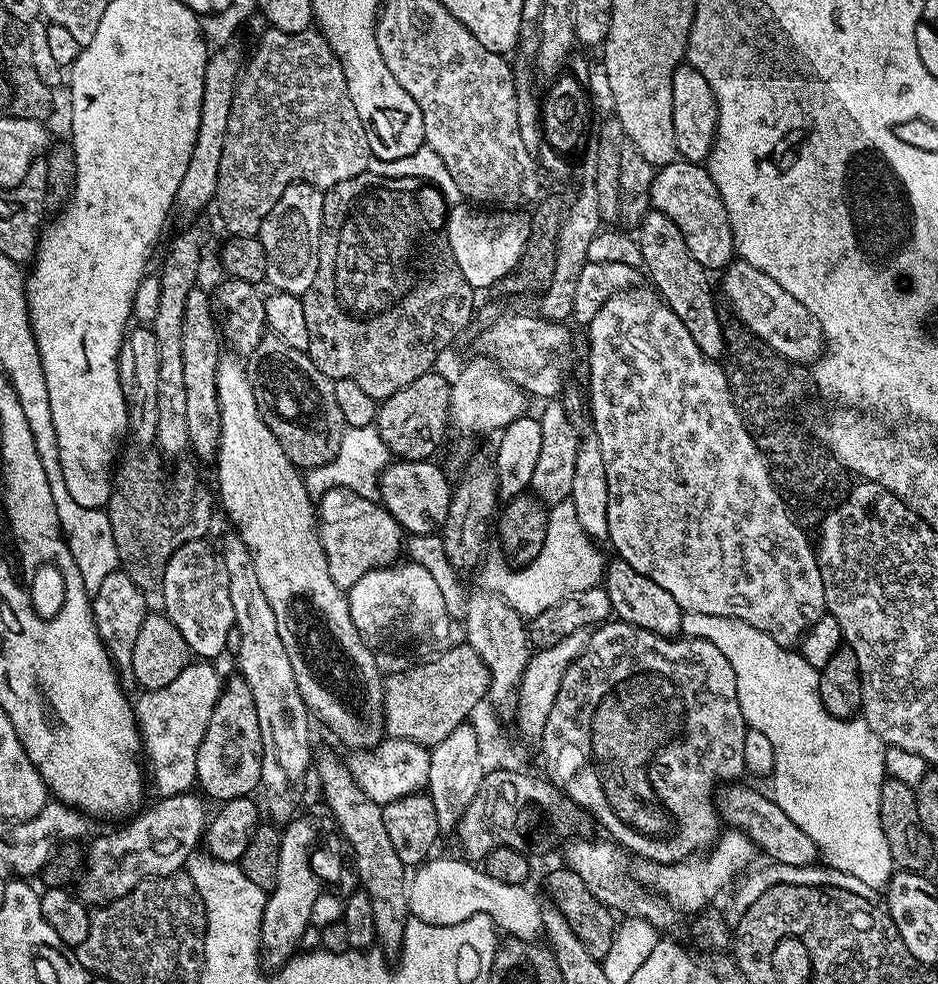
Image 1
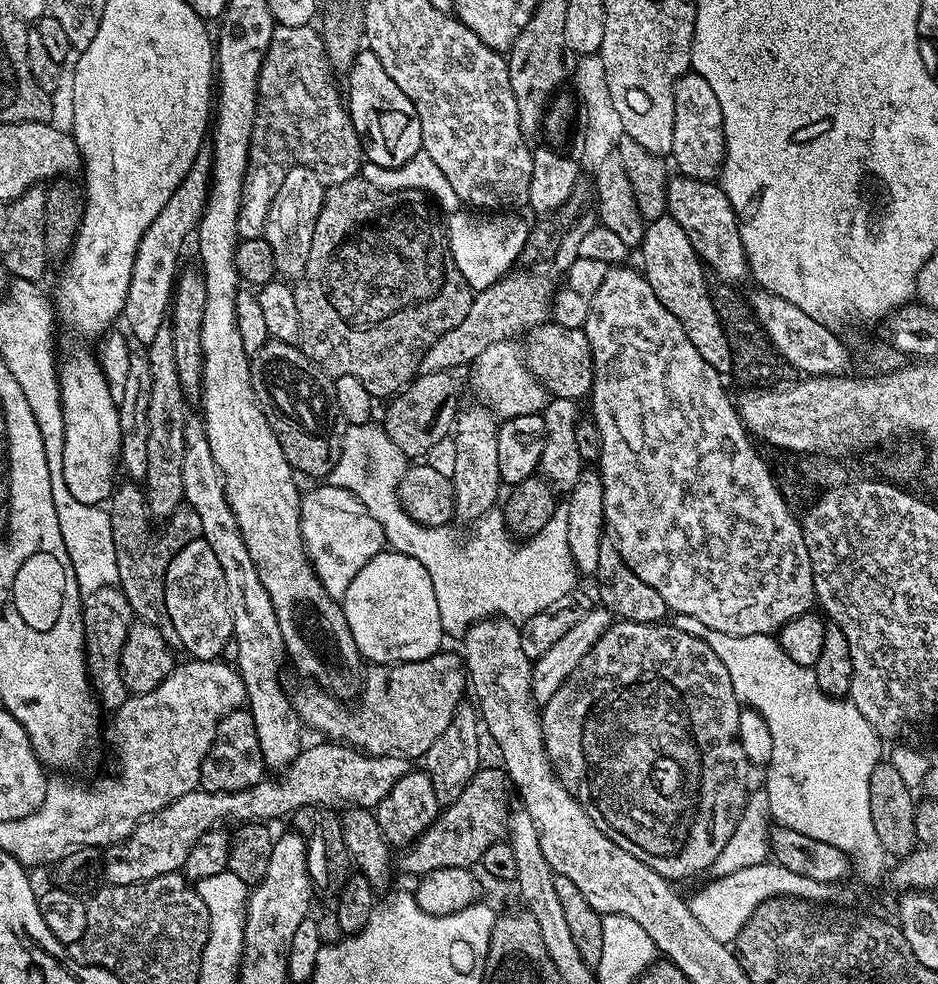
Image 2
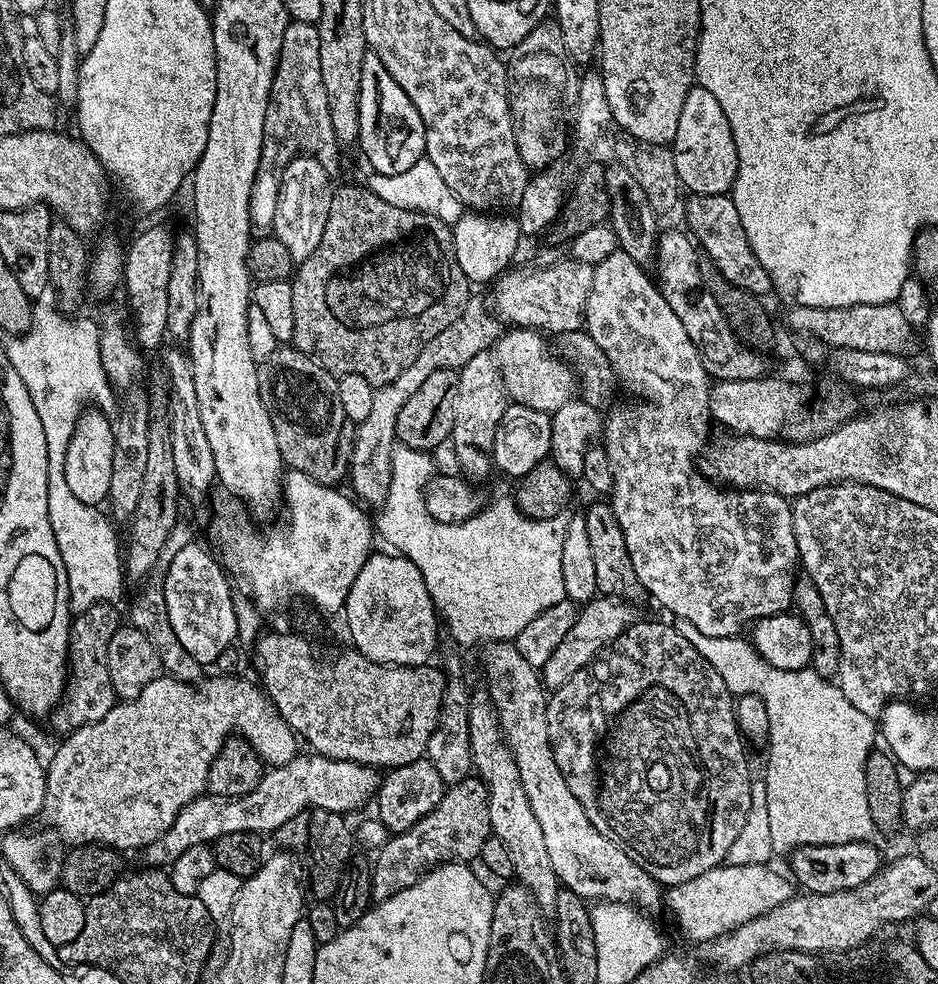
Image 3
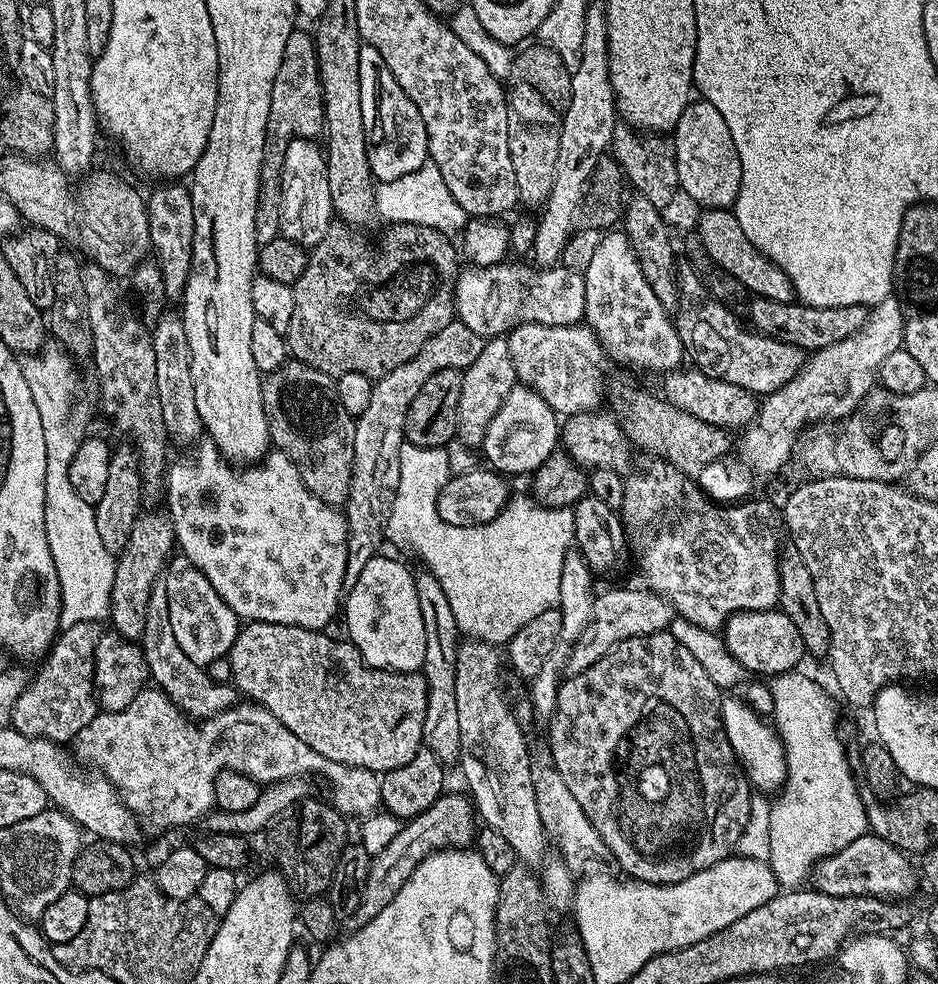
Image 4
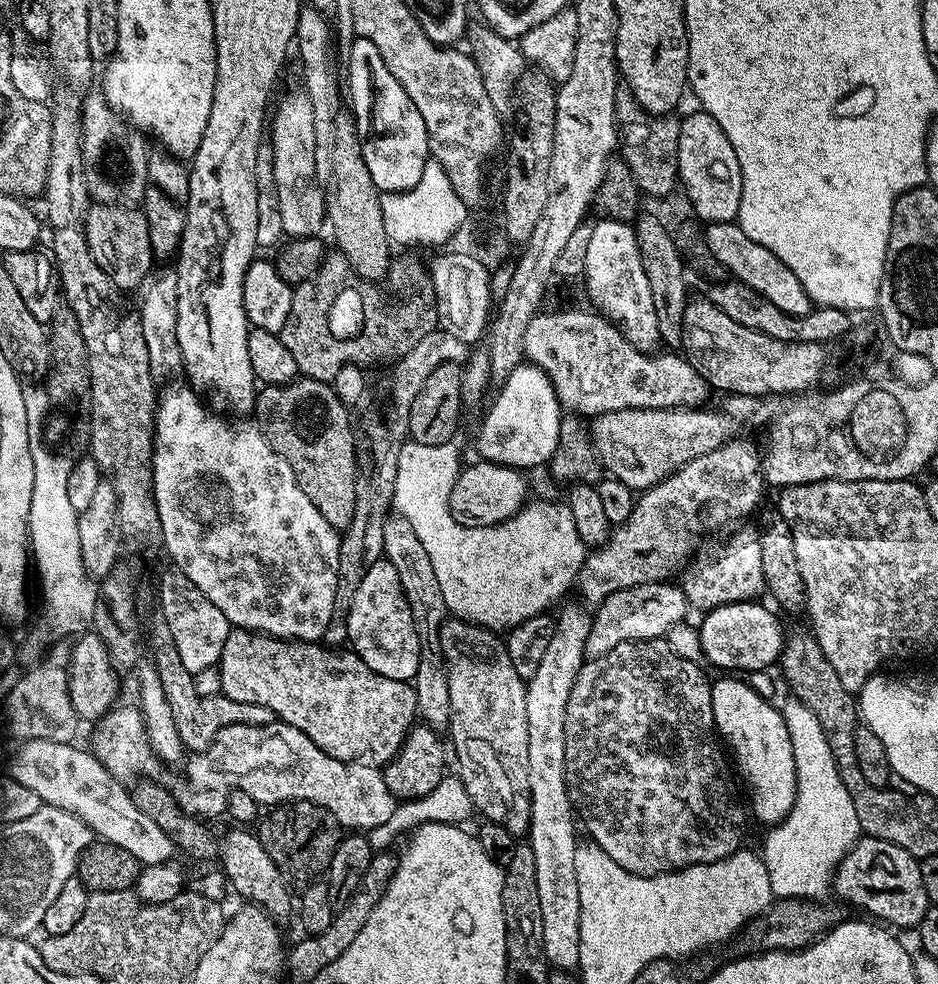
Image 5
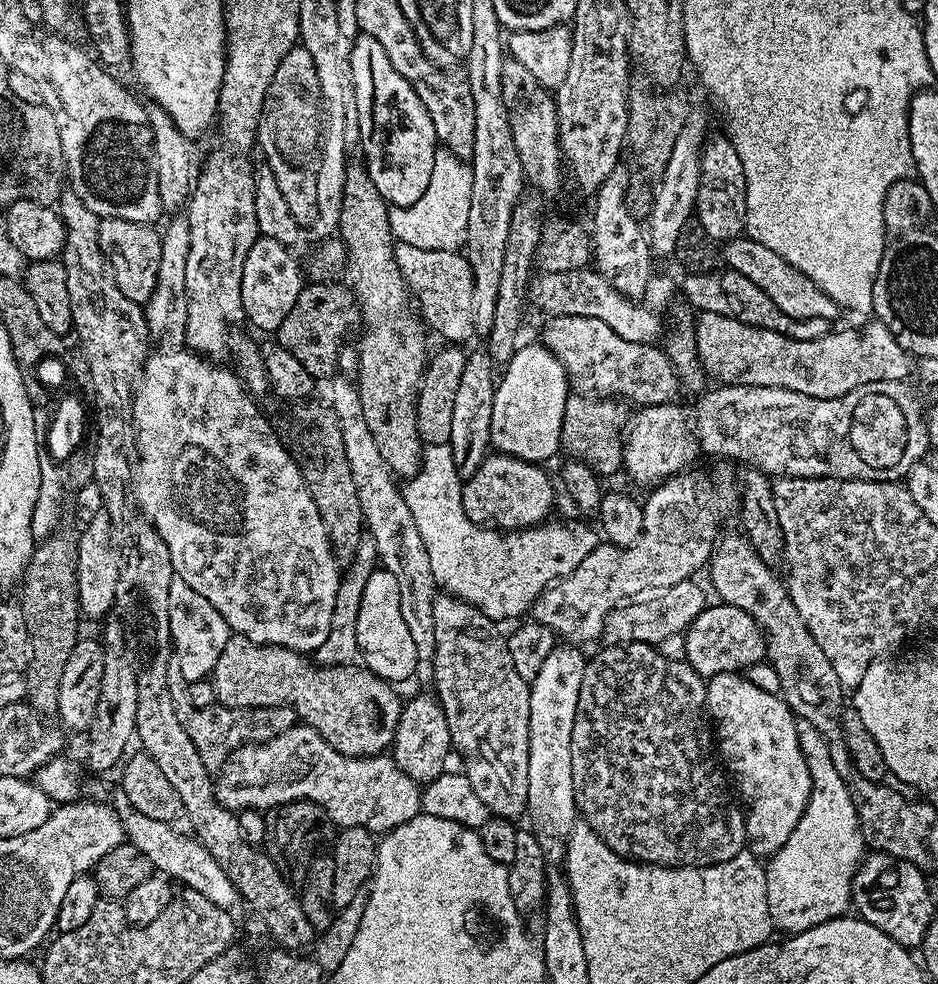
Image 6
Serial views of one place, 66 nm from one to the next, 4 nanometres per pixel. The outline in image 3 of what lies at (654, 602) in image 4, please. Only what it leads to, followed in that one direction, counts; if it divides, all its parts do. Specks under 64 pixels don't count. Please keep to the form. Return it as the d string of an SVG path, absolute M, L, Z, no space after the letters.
M603 594L587 601L577 611L574 626L570 626L570 631L564 635L562 642L558 642L554 654L550 654L550 658L546 658L542 669L544 688L548 690L561 688L571 676L578 674L578 670L585 668L610 641L618 638L618 634L622 634L632 624L637 623L638 615L636 616L636 612L632 608L635 607L629 601Z

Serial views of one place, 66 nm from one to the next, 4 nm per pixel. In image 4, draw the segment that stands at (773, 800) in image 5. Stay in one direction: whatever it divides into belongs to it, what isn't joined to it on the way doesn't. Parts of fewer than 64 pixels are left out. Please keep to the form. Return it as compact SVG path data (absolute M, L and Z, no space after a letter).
M728 694L721 699L720 713L726 730L726 738L734 750L736 760L744 769L744 775L748 777L749 785L757 793L779 793L784 786L784 779L788 777L784 743L781 742L775 727L763 715L756 712L744 698L732 695L736 694Z

